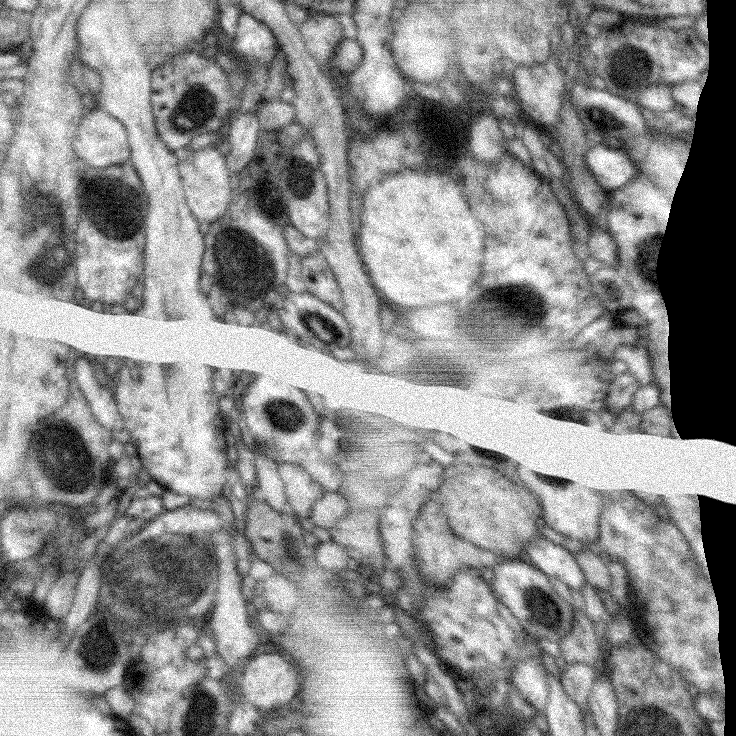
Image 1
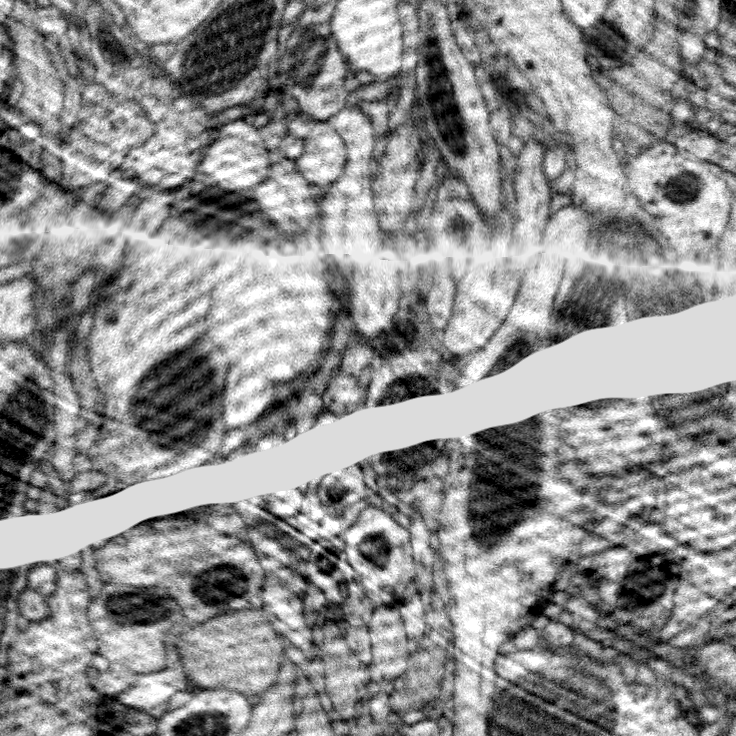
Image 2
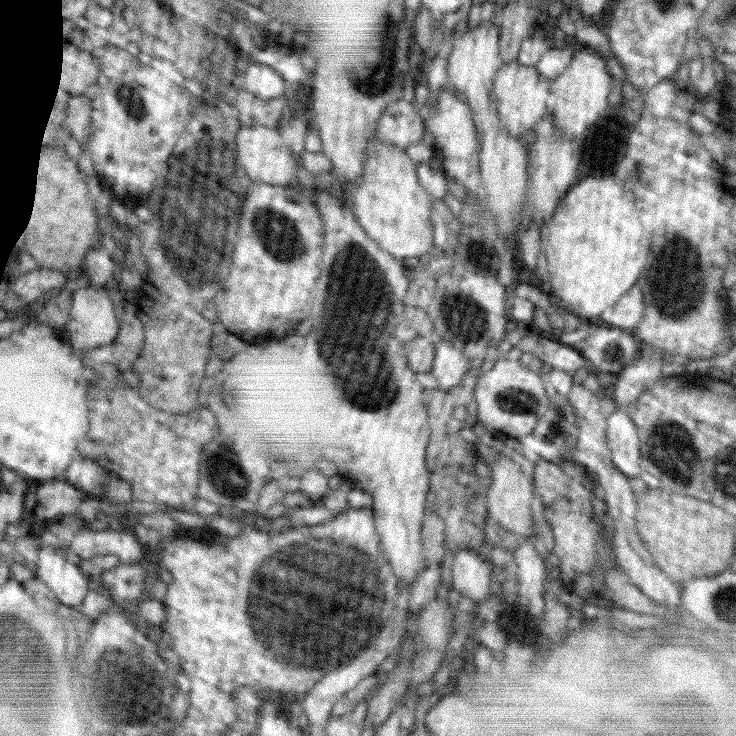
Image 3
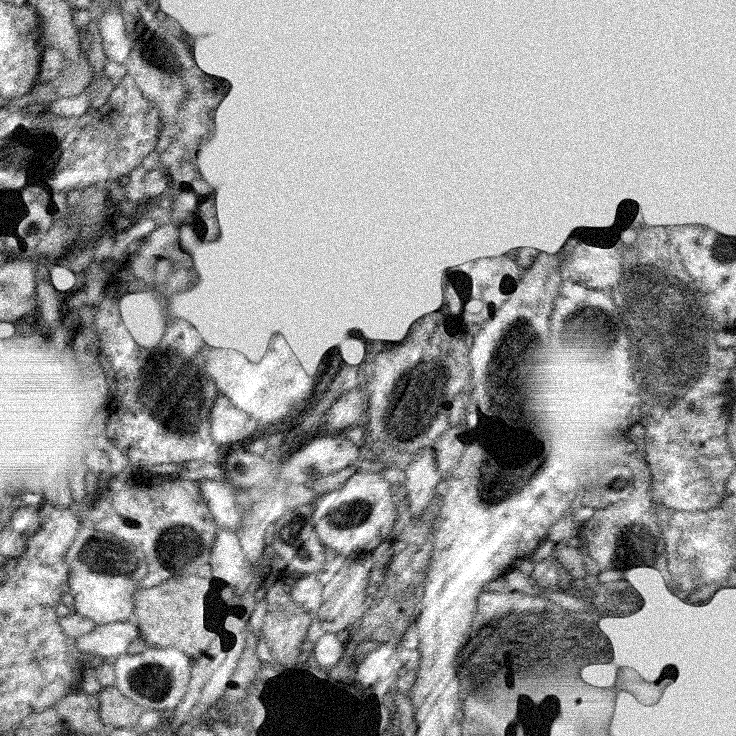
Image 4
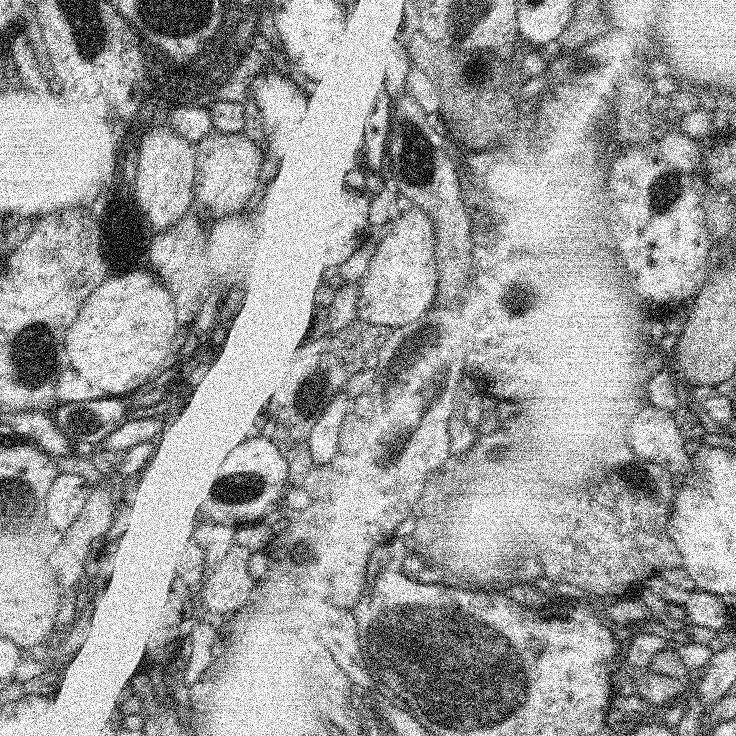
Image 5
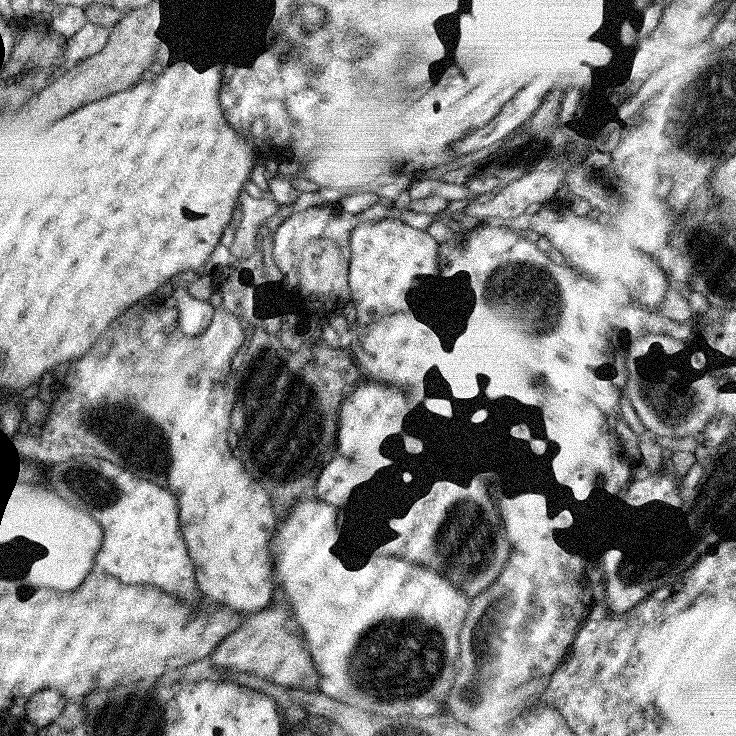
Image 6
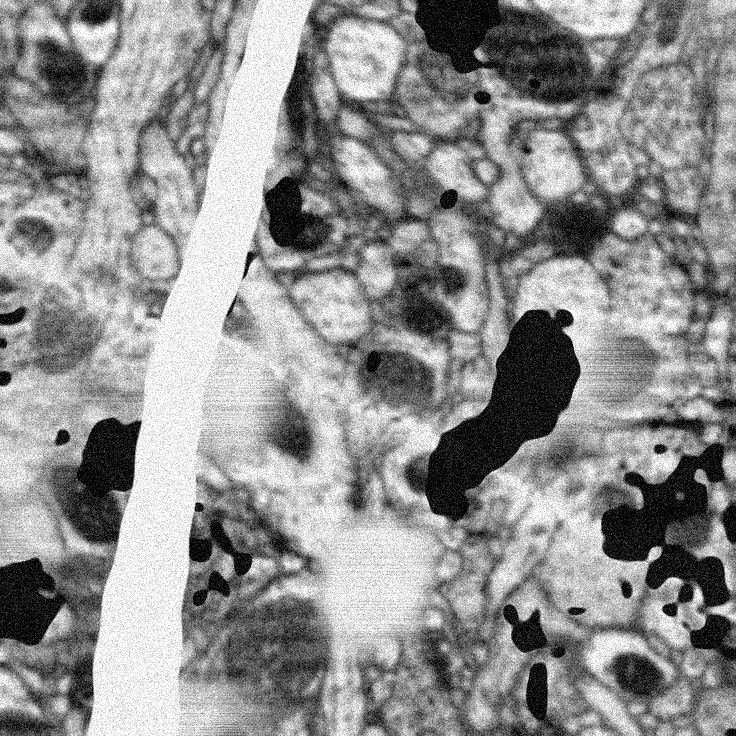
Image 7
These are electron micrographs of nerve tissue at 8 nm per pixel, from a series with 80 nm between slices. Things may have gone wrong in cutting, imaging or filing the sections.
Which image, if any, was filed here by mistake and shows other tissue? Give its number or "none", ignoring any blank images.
6

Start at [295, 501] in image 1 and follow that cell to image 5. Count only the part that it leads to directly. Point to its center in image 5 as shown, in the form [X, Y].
[228, 588]

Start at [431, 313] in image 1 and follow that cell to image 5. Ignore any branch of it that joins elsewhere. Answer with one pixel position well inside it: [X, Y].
[72, 388]

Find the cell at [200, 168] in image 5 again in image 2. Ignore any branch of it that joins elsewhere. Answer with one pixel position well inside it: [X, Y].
[324, 153]

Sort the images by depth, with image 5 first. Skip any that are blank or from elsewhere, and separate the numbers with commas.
5, 3, 4, 2, 7, 1

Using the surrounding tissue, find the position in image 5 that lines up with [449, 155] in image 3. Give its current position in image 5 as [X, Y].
[348, 232]

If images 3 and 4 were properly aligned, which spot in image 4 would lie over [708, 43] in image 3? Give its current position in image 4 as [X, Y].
[136, 151]

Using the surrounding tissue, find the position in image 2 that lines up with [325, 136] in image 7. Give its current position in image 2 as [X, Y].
[420, 112]

